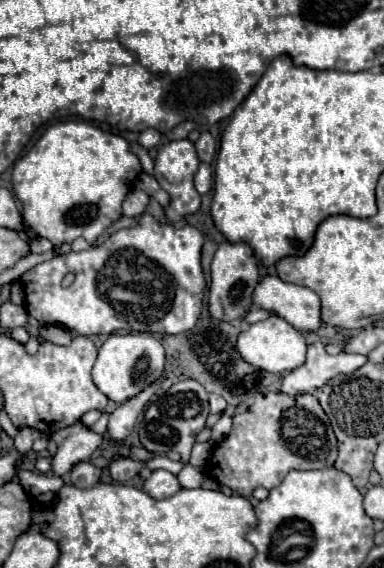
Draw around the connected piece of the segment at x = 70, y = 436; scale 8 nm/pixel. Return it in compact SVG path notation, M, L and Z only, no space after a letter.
M81 422L53 432L51 438L57 442L57 454L51 462L51 470L55 476L63 476L71 472L75 464L87 462L103 440L103 436L91 432Z

